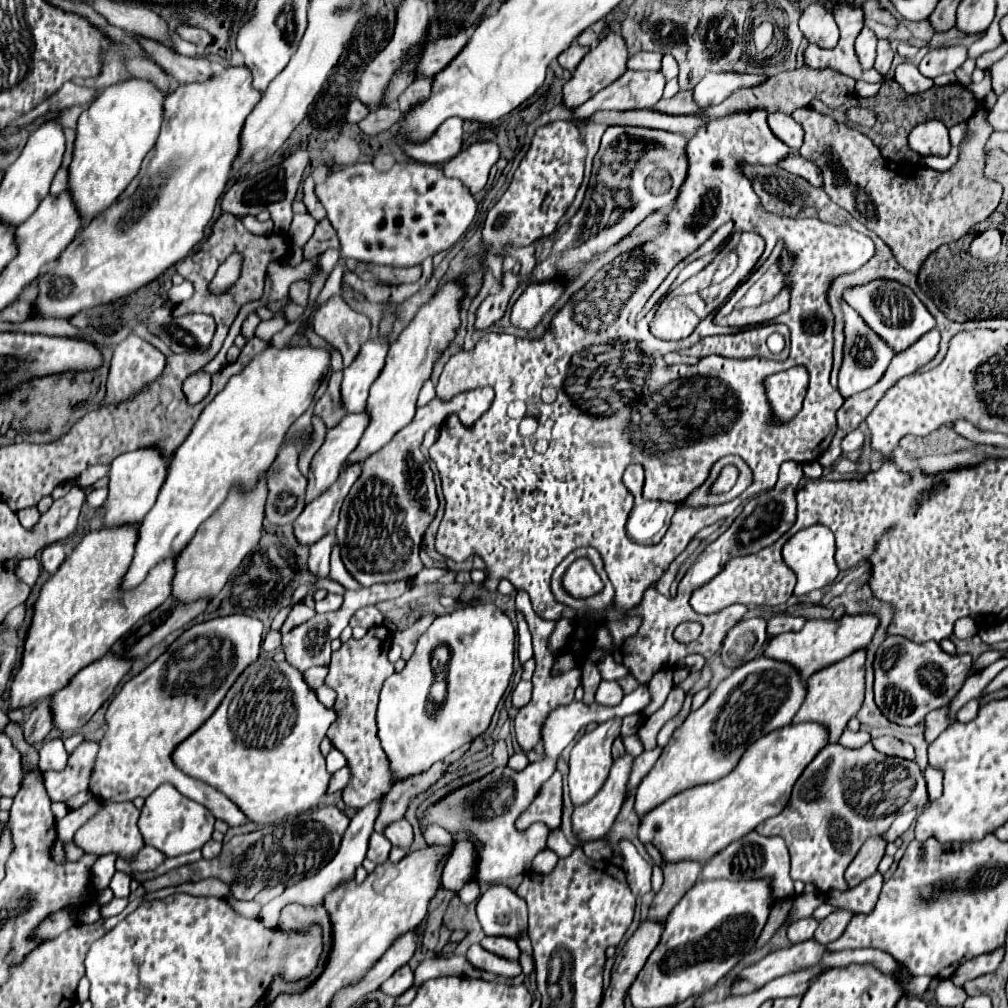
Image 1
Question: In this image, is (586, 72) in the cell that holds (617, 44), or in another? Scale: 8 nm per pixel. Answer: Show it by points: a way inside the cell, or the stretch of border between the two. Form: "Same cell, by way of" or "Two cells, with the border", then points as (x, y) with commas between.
Same cell, by way of (591, 72)

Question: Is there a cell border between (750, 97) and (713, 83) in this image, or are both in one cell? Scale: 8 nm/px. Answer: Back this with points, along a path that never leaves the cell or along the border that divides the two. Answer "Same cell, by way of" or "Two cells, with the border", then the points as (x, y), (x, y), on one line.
Two cells, with the border (700, 108), (720, 104), (720, 102), (727, 100), (740, 88), (754, 88), (754, 86), (763, 84), (769, 78)

